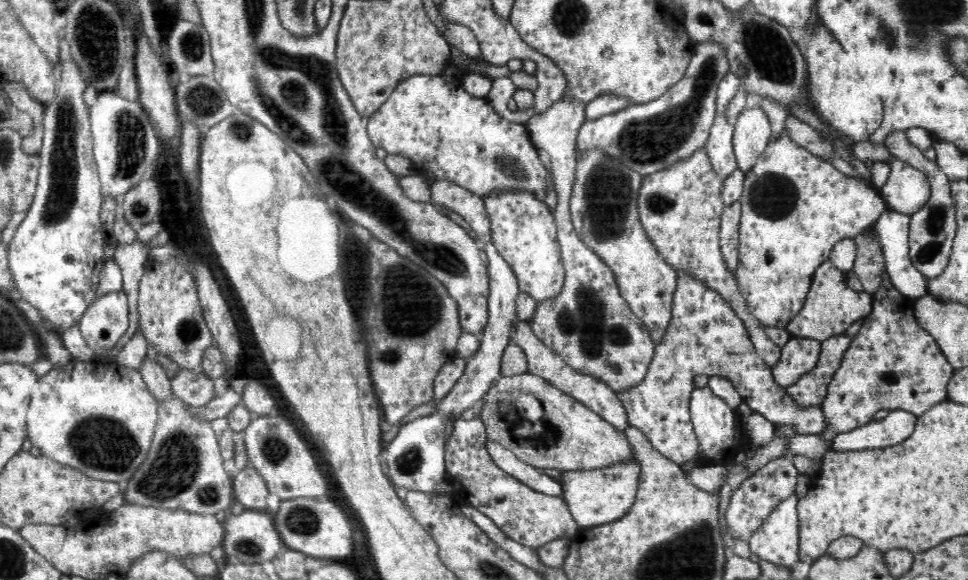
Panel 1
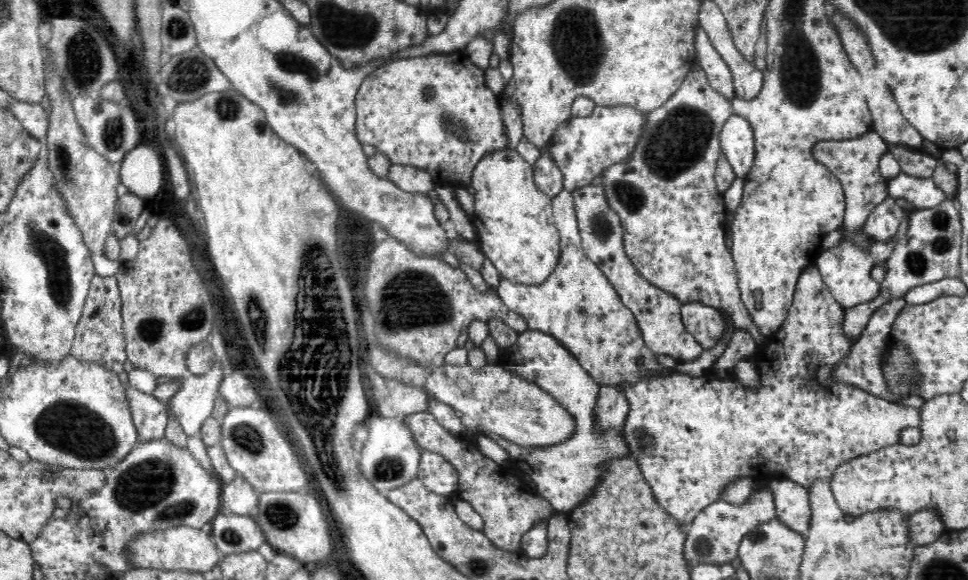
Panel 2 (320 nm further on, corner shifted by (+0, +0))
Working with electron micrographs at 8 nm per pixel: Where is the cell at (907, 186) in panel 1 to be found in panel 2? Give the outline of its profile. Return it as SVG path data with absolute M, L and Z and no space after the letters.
M906 173L889 180L888 194L894 199L905 198L912 204L913 210L932 208L948 200L948 195L936 186L931 177L920 178Z

